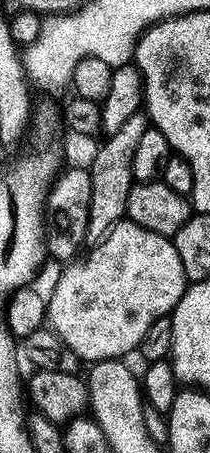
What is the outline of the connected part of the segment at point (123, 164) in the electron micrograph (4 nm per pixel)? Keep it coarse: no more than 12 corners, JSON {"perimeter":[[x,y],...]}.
{"perimeter":[[129,116],[91,158],[88,239],[124,221],[133,152],[149,128]]}

